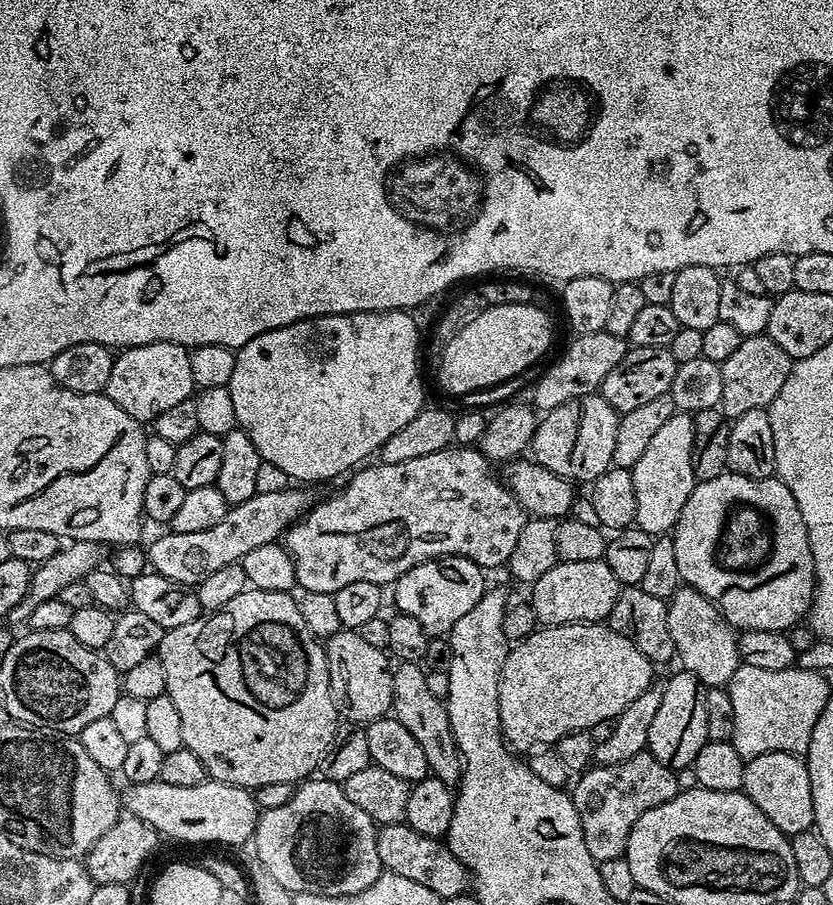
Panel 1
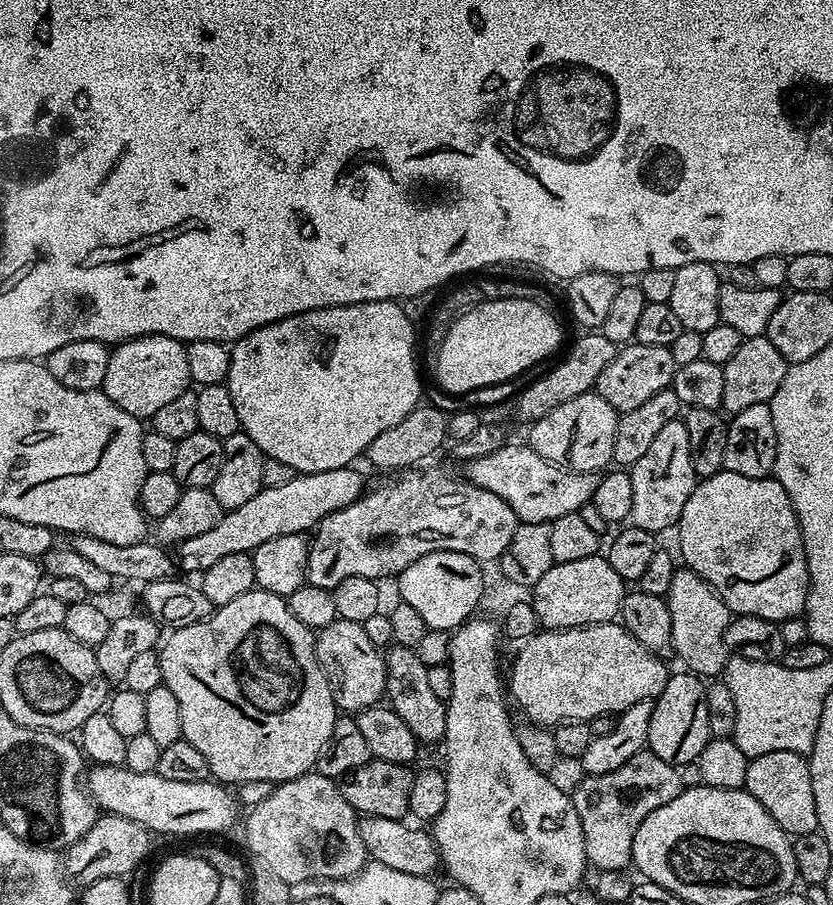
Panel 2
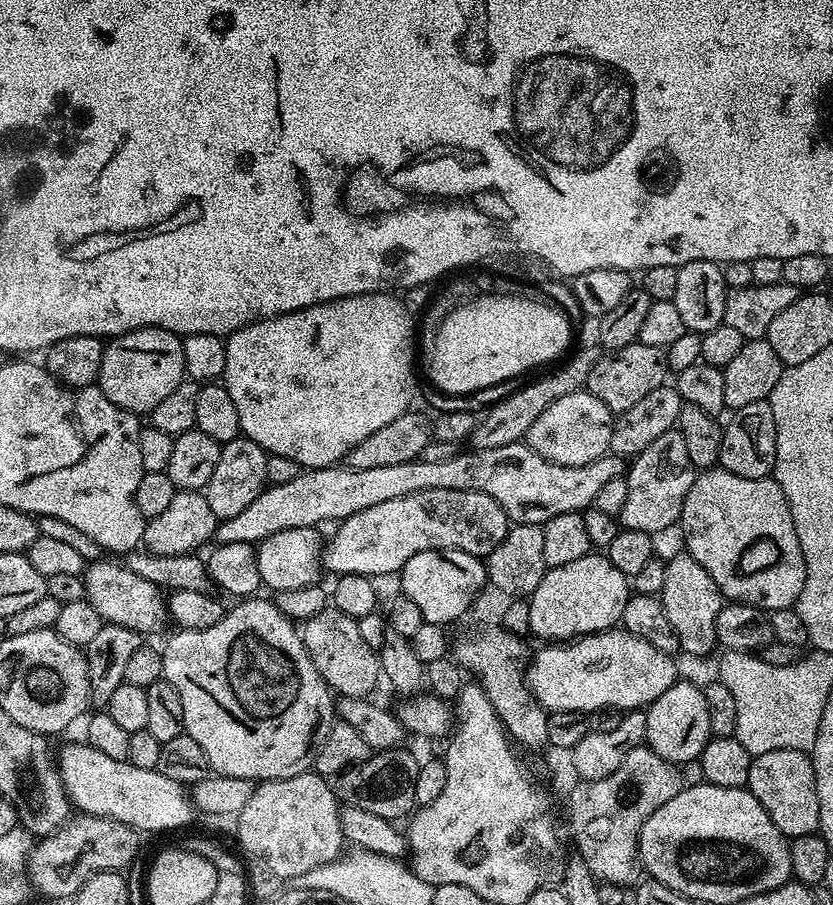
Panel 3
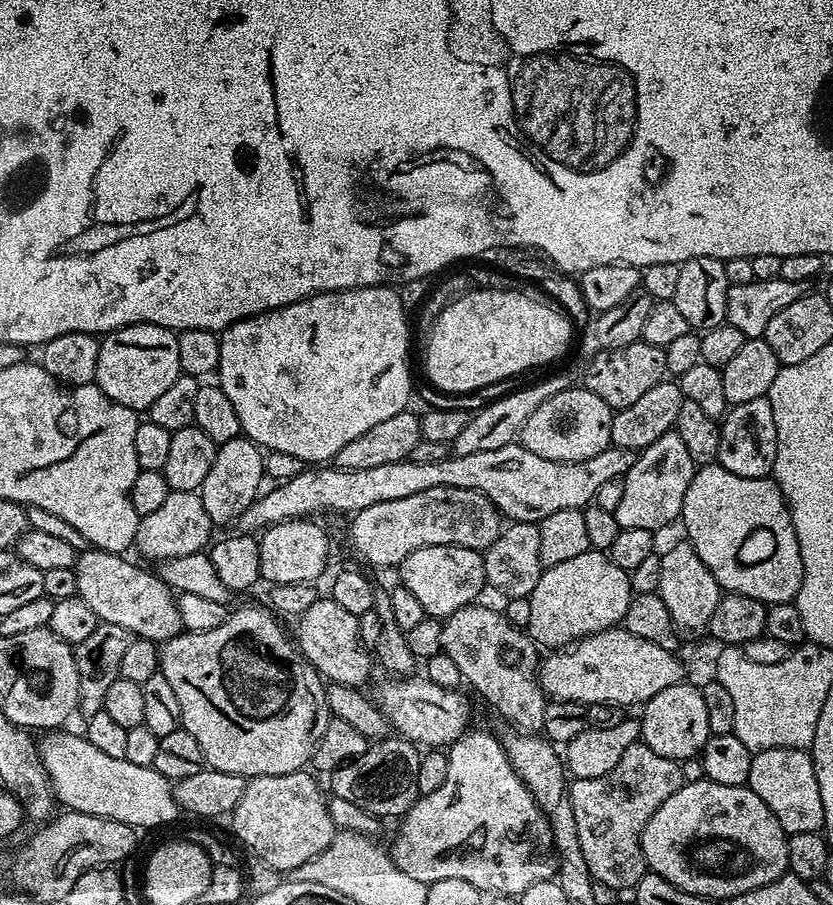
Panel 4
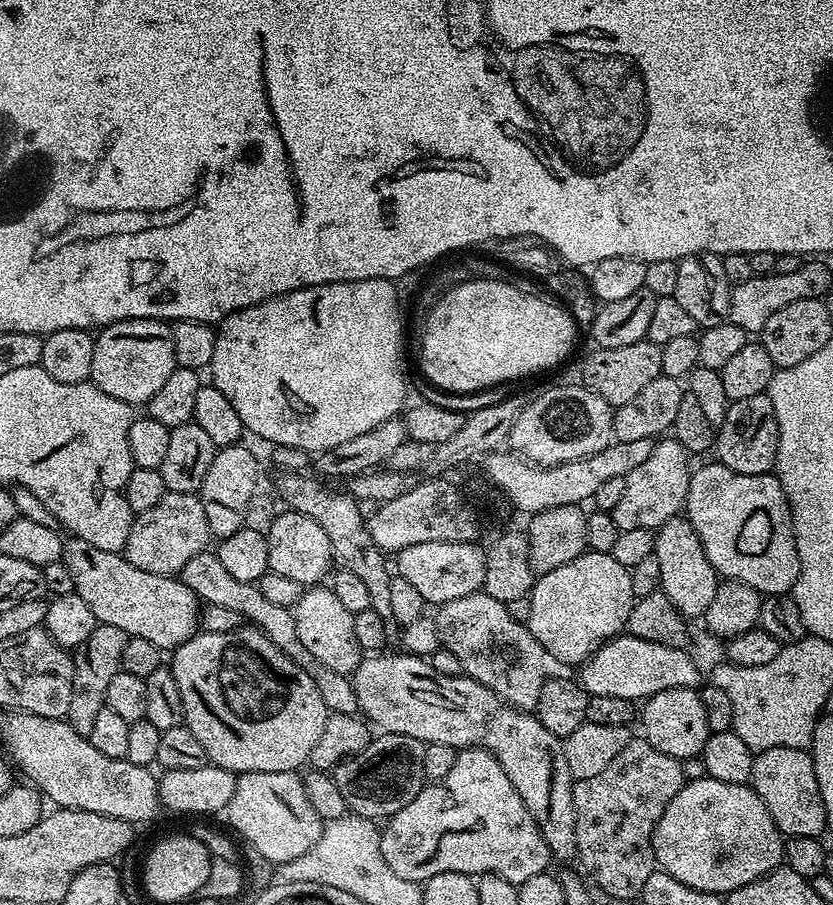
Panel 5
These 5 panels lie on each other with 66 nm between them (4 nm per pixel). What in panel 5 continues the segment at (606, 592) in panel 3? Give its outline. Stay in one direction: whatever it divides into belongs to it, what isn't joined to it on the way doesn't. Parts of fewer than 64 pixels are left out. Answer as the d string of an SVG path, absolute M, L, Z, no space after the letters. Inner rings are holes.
M585 551L574 562L543 573L528 596L530 634L538 638L545 653L564 664L579 666L607 640L627 629L632 605L638 597L630 586L630 570L614 562L611 552Z

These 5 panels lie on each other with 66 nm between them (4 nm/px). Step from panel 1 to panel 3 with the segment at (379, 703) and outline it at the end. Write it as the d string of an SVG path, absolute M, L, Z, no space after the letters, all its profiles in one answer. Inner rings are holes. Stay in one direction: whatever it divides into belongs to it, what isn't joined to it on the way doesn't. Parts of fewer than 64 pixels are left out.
M329 606L314 618L303 621L302 635L318 674L327 682L329 689L340 696L364 698L372 694L376 683L381 683L382 673L377 649L362 642L362 634L358 634L356 622L352 616L342 614L336 607Z

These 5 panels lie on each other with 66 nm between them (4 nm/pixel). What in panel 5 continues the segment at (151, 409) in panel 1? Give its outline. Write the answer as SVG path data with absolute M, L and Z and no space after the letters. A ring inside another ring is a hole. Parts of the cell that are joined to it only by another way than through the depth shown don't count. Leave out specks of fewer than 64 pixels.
M123 320L107 324L94 336L94 366L90 377L91 383L97 384L110 398L118 398L133 406L144 406L159 388L170 379L176 369L174 358L174 338L171 327L162 320Z

